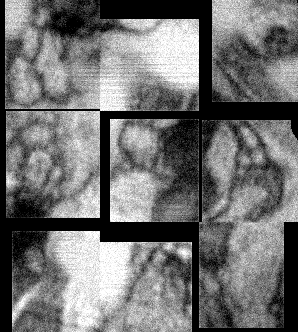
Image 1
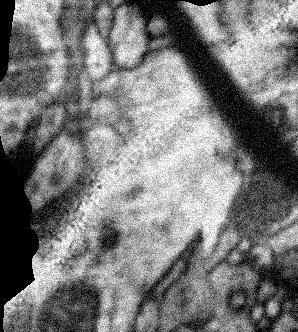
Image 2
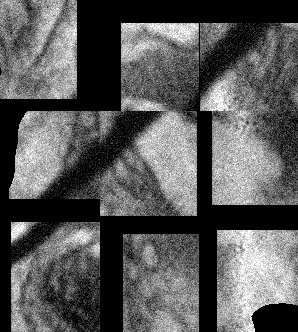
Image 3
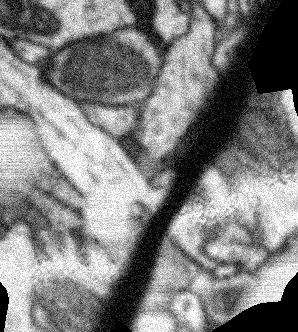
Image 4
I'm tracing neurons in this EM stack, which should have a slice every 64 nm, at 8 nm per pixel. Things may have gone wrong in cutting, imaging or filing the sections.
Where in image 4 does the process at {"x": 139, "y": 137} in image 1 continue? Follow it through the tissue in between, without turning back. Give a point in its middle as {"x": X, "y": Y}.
{"x": 118, "y": 120}

